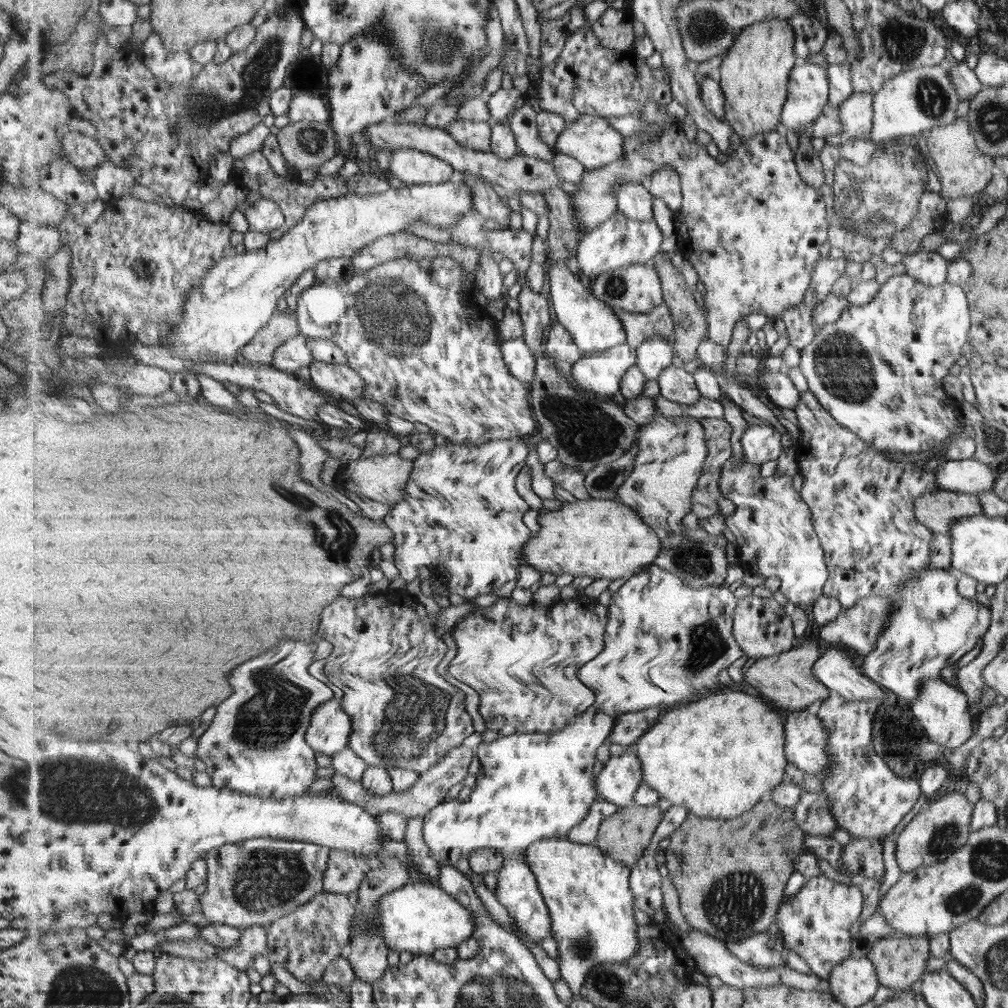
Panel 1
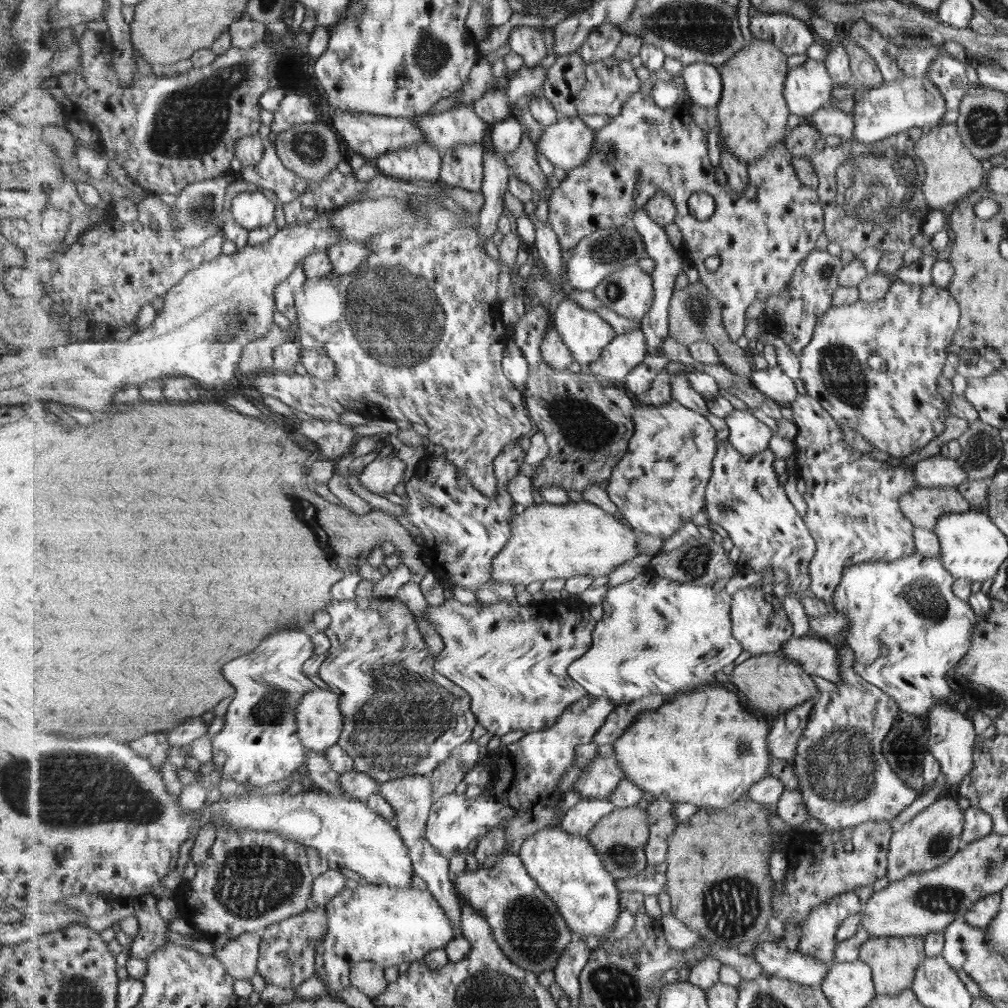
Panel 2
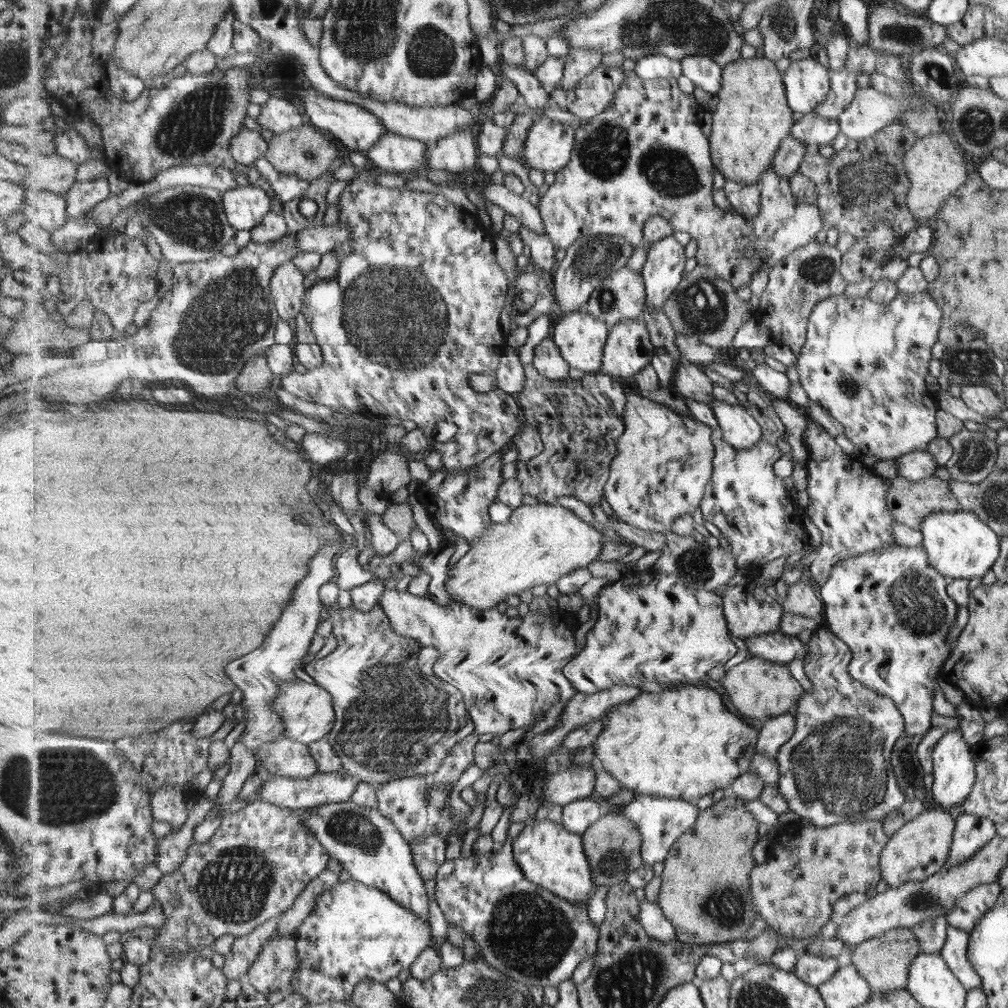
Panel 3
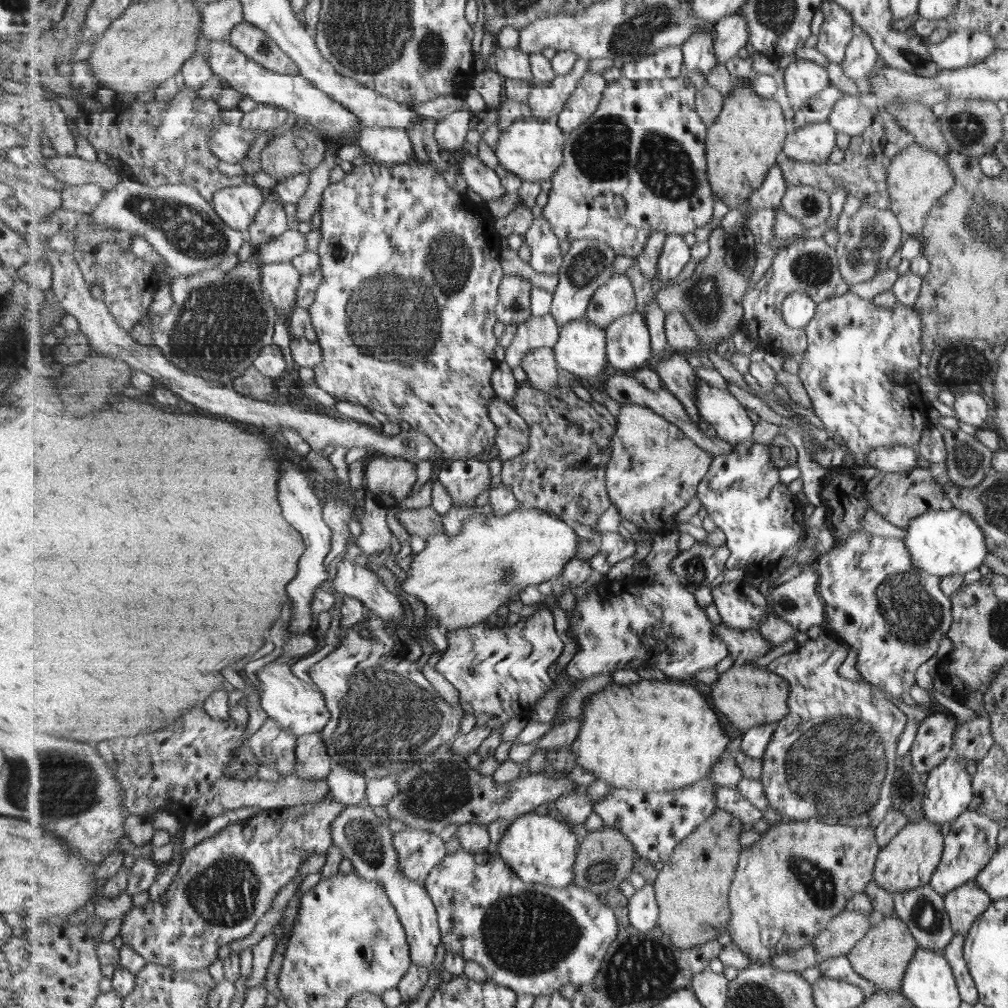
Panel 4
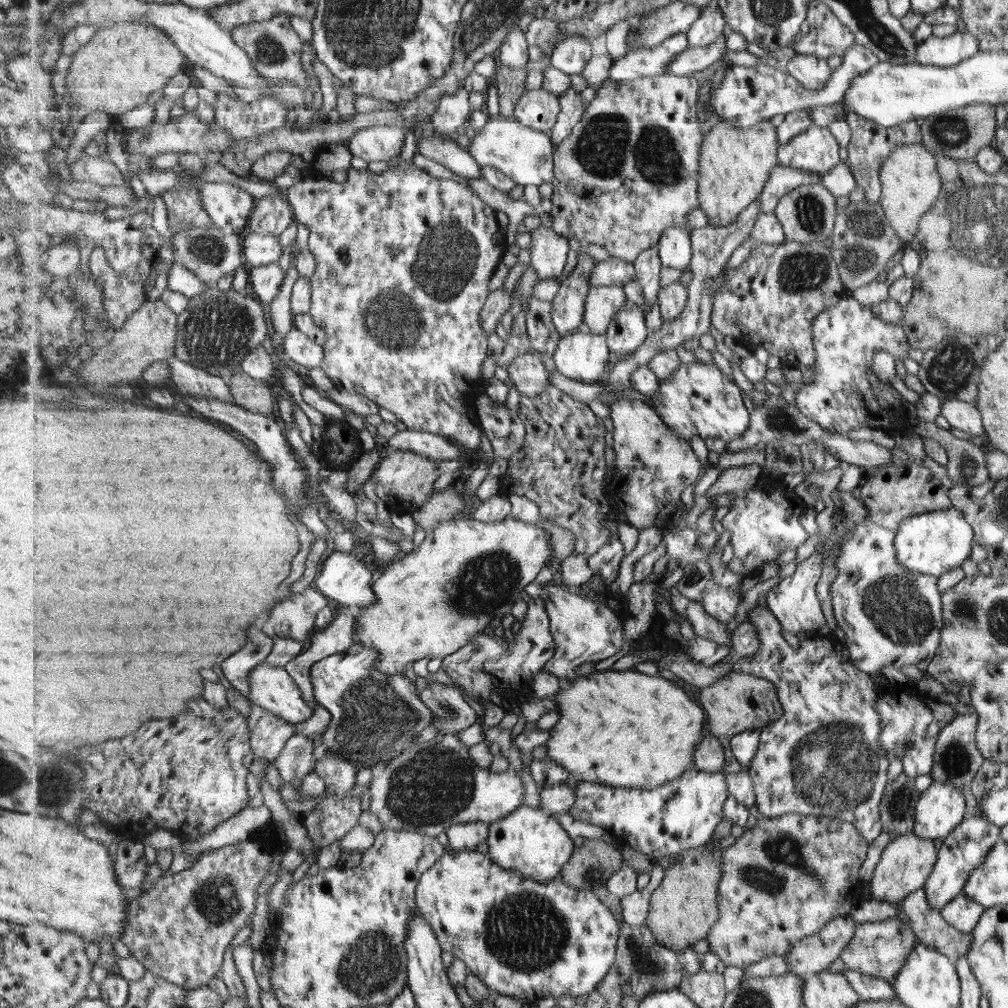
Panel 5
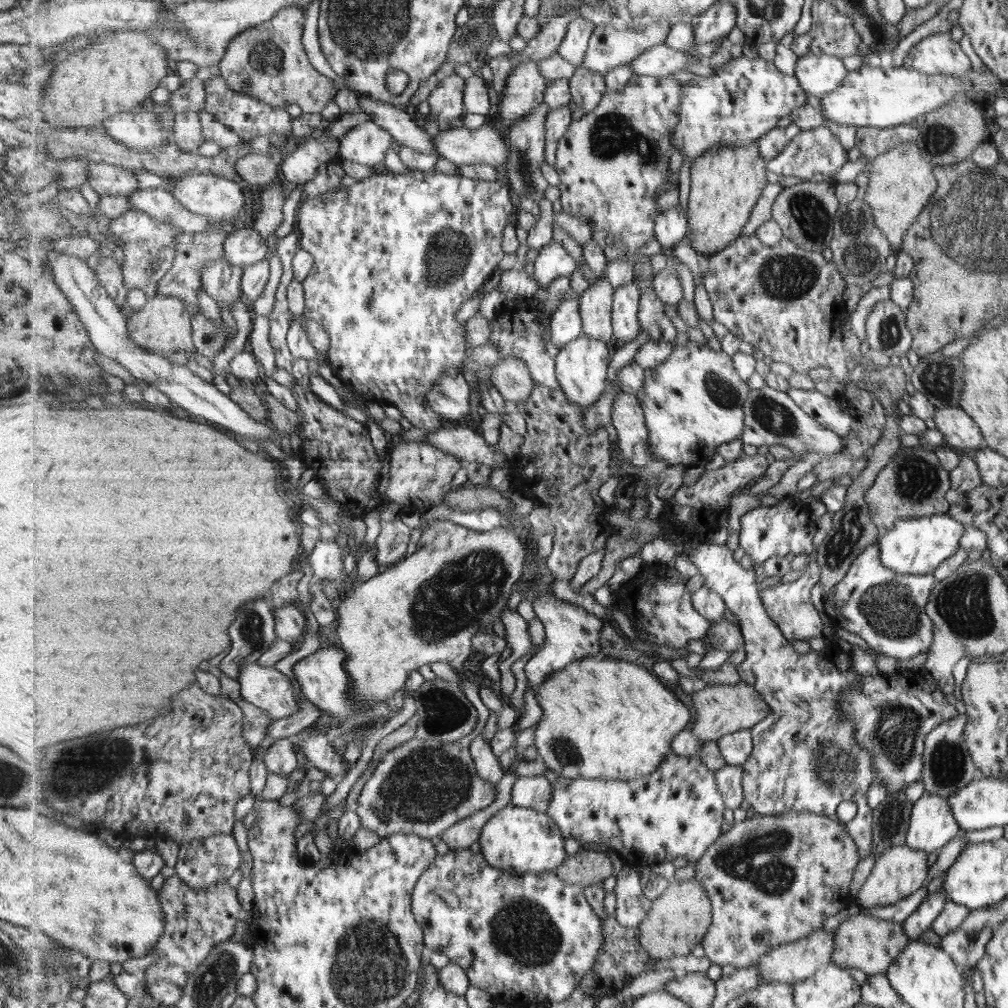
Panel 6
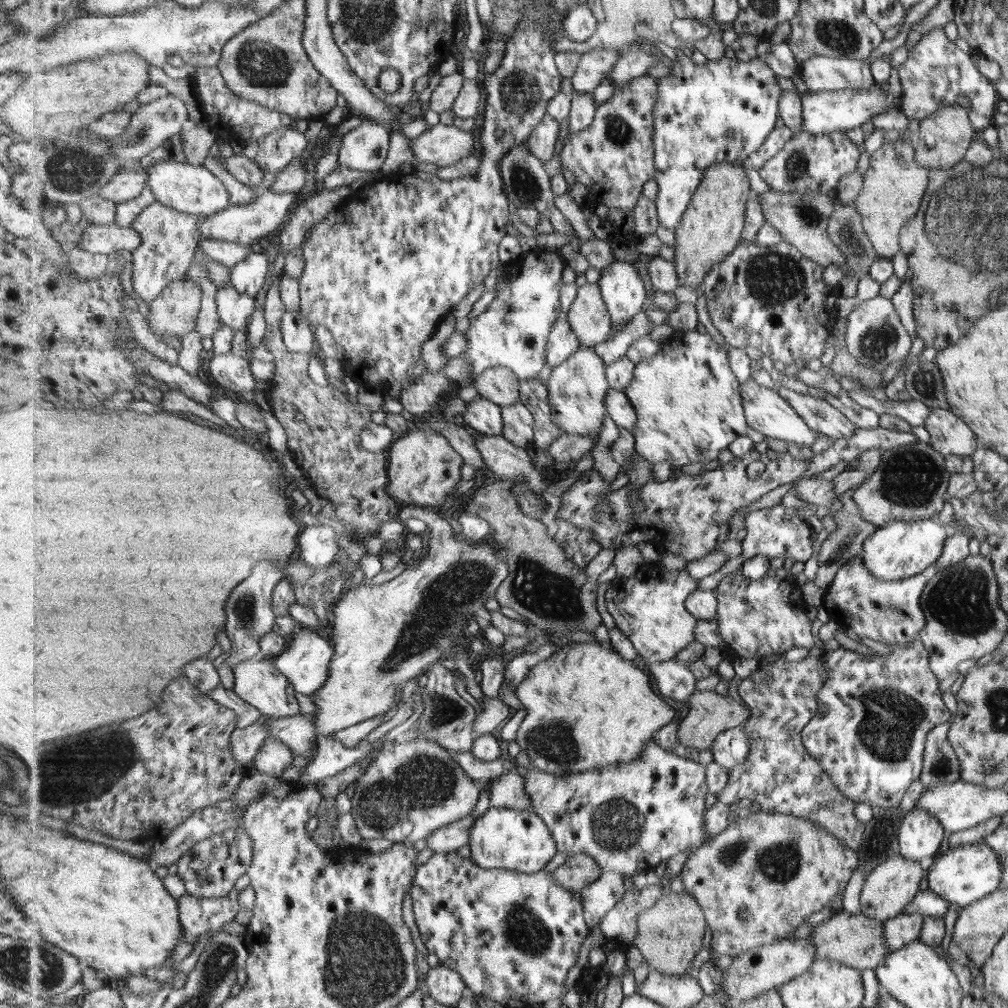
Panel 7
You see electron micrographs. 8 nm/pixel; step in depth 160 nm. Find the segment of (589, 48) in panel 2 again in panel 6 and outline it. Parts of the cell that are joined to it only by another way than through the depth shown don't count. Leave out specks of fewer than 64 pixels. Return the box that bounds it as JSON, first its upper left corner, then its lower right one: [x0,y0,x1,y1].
[506,101,550,202]

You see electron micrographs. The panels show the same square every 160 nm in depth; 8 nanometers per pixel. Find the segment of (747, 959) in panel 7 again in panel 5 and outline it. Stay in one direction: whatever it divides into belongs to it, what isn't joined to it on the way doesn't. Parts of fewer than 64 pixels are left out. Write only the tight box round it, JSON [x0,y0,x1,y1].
[786,915,858,978]

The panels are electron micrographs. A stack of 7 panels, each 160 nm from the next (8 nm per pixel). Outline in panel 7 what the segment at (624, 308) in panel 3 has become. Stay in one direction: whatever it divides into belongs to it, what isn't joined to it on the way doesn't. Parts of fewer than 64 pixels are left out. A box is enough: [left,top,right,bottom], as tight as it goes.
[567,282,615,347]

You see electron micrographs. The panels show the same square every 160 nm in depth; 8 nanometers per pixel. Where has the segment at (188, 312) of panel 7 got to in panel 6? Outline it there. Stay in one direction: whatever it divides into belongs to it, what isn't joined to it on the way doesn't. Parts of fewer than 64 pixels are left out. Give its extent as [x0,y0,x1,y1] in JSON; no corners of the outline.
[128,293,194,356]

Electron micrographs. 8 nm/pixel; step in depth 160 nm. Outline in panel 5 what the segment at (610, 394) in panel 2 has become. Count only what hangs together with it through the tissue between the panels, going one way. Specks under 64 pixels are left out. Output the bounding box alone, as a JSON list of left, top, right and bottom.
[501,393,612,556]

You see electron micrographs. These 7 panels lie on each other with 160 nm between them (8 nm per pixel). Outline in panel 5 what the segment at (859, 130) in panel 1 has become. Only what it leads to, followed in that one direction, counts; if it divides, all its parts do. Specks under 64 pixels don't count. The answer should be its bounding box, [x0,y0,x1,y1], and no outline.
[778,125,843,175]

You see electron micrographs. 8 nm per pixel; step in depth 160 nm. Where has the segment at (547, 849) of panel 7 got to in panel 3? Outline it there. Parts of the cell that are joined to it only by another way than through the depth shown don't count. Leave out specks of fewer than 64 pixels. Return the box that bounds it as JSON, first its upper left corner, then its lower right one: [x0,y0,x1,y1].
[513,820,596,904]

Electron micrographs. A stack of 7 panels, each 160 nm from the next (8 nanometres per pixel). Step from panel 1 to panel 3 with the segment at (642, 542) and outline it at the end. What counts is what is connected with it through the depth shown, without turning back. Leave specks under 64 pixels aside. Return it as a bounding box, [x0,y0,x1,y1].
[443,503,606,609]

